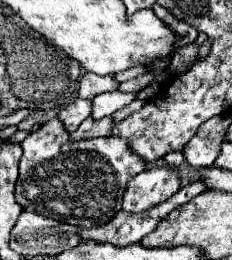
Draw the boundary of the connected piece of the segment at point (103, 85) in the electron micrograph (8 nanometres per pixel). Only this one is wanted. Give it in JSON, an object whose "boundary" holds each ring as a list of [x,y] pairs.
{"boundary":[[[84,73],[84,75],[80,77],[78,95],[84,97],[84,99],[94,99],[98,93],[118,89],[118,85],[120,85],[120,83],[114,79],[114,75],[100,77],[100,75],[96,75],[96,73]]]}

